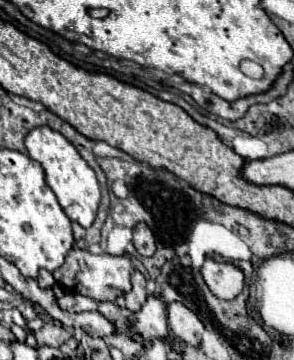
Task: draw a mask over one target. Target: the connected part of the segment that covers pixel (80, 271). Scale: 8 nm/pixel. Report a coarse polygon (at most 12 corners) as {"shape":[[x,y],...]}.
{"shape":[[73,248],[53,272],[67,292],[115,302],[131,290],[129,256]]}

